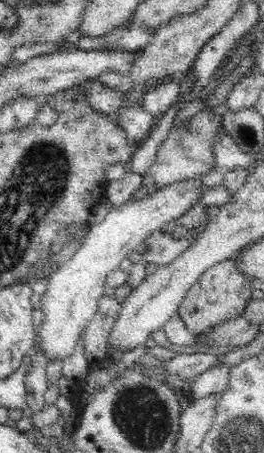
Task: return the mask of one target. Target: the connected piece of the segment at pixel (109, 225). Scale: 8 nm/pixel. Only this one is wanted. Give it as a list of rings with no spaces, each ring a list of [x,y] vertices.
[[[203,176],[173,184],[141,200],[131,198],[124,205],[111,208],[103,220],[90,226],[84,243],[75,254],[50,274],[46,292],[41,298],[44,322],[39,327],[34,344],[43,349],[47,363],[53,358],[64,359],[73,352],[79,336],[97,314],[98,300],[104,295],[108,274],[118,268],[121,260],[128,258],[151,233],[163,230],[164,224],[176,220],[188,208],[199,203],[197,197],[202,195],[203,189],[207,190],[202,179]]]

